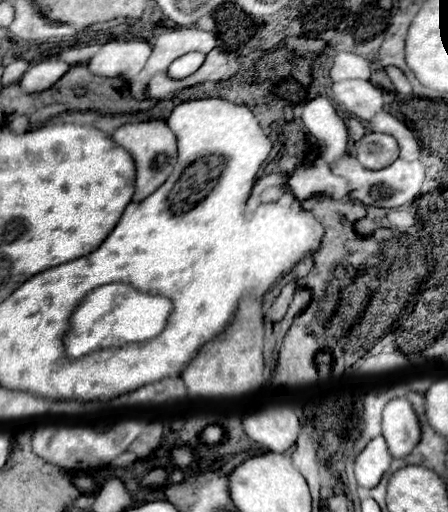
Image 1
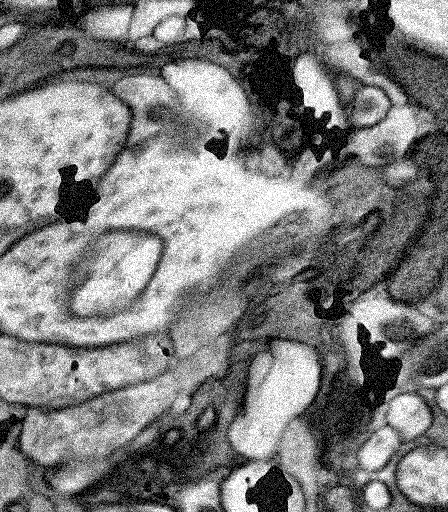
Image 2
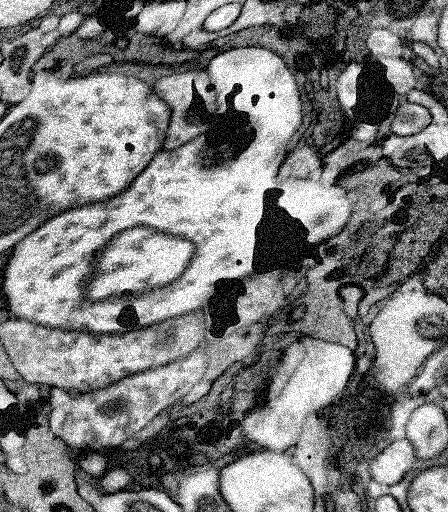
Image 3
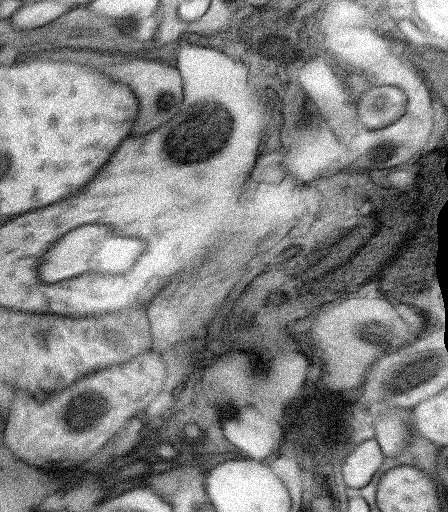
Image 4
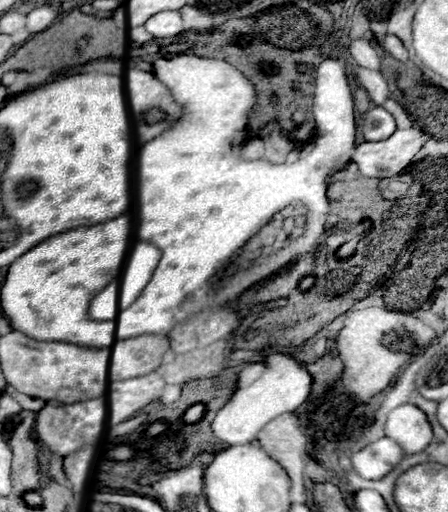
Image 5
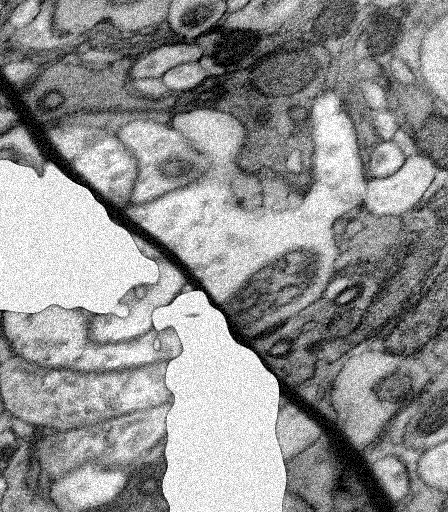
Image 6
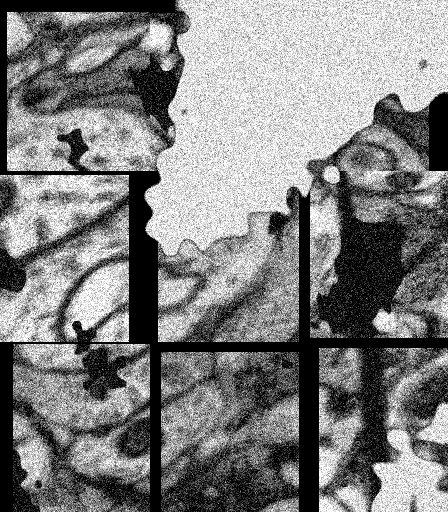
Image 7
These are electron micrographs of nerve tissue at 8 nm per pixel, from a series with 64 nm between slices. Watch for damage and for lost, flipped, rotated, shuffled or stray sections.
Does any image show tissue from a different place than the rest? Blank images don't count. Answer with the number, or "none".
none

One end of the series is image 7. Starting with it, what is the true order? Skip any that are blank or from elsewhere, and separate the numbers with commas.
7, 4, 1, 3, 2, 5, 6

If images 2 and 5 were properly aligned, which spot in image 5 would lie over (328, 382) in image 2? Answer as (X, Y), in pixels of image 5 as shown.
(320, 389)

